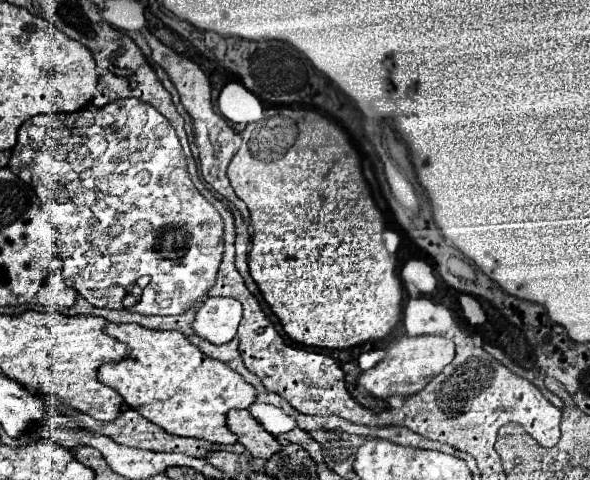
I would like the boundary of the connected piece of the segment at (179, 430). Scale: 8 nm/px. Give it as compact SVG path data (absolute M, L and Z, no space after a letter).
M137 323L115 325L103 329L107 335L129 347L129 355L119 363L105 363L97 371L97 379L113 387L123 401L153 421L167 433L179 437L197 437L211 443L237 443L225 425L229 409L247 409L255 401L255 389L227 363L211 359L191 345L179 331L153 331Z

